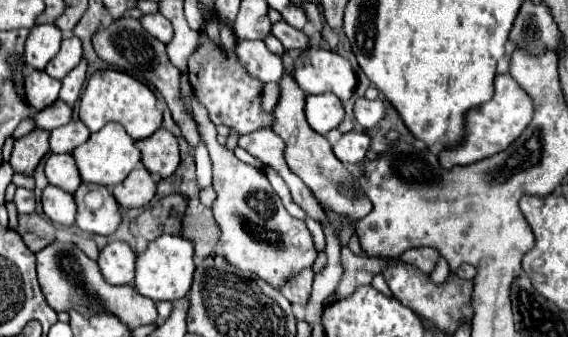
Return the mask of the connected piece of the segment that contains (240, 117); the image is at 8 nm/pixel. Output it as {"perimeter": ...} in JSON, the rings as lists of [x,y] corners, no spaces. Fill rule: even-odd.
{"perimeter":[[[207,21],[201,31],[201,43],[197,51],[189,59],[189,81],[199,97],[199,101],[209,109],[211,121],[215,125],[223,123],[245,135],[259,127],[269,127],[273,123],[273,115],[265,115],[259,107],[259,95],[263,83],[249,77],[245,69],[239,65],[235,55],[235,37],[233,31],[221,21]]]}

